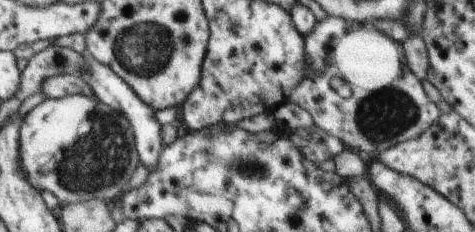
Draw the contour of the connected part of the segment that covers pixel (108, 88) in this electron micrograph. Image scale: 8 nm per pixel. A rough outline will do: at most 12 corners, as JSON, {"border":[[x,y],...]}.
{"border":[[84,51],[81,78],[128,118],[149,171],[165,146],[155,111],[109,65]]}

